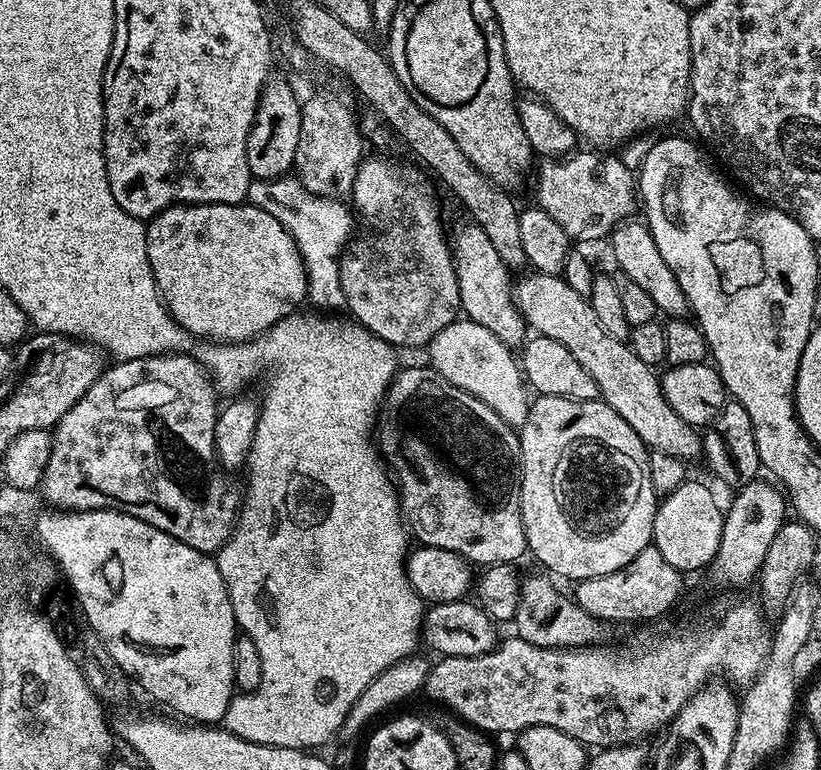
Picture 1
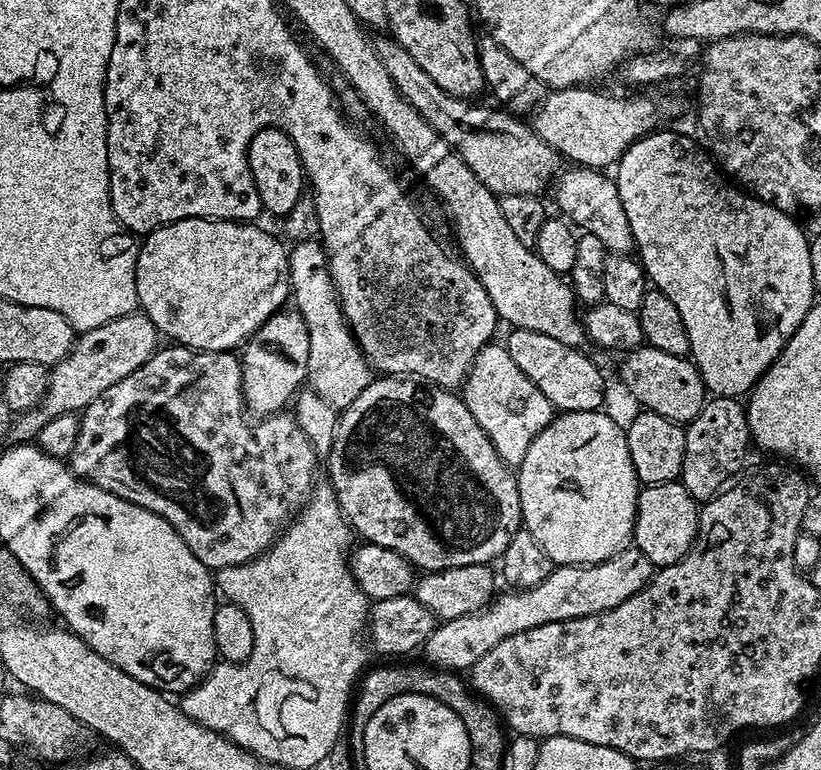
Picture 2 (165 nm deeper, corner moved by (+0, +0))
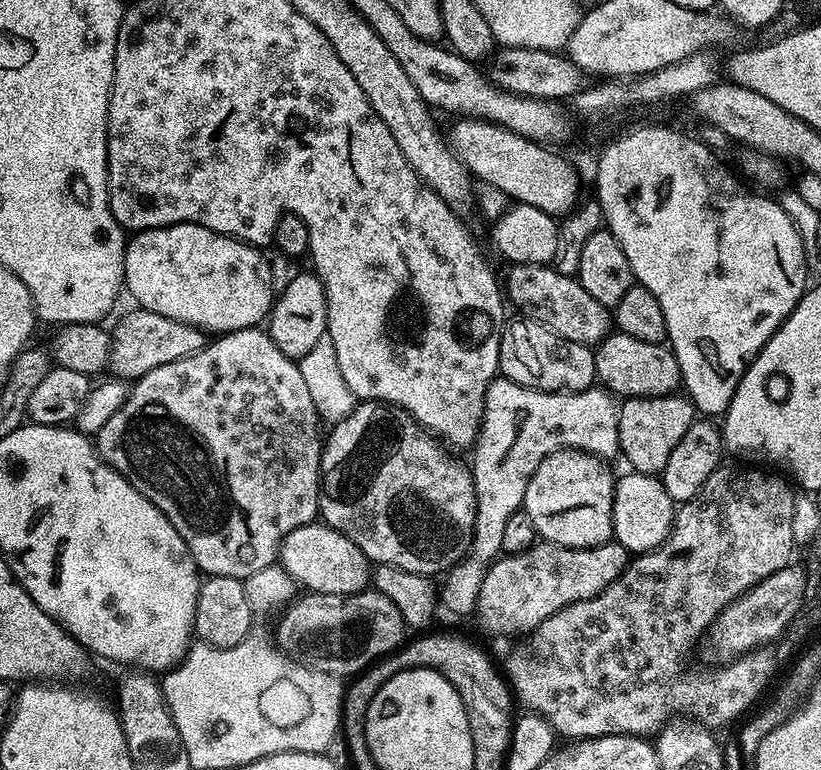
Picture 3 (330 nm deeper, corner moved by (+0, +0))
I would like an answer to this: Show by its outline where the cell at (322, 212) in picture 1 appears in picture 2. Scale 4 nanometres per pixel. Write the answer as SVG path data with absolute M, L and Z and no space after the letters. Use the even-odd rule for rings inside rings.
M316 240L295 243L289 251L288 276L293 305L302 314L310 337L307 383L311 391L333 408L348 408L374 378L371 365L361 354L335 297L323 245Z

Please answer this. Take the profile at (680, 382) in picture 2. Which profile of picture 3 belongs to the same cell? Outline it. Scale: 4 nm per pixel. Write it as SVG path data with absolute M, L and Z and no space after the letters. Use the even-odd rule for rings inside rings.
M613 331L594 348L596 378L607 391L620 398L629 396L665 396L681 387L680 367L671 347L654 342L638 342L630 334Z

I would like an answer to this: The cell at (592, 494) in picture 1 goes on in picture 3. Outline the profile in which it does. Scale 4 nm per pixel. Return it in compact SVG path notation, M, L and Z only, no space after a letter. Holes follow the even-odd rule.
M579 450L552 452L534 470L530 482L526 486L526 494L522 511L530 514L530 522L534 522L534 530L541 541L567 548L593 548L609 543L612 534L612 490L614 476L608 473L603 459L591 456Z

